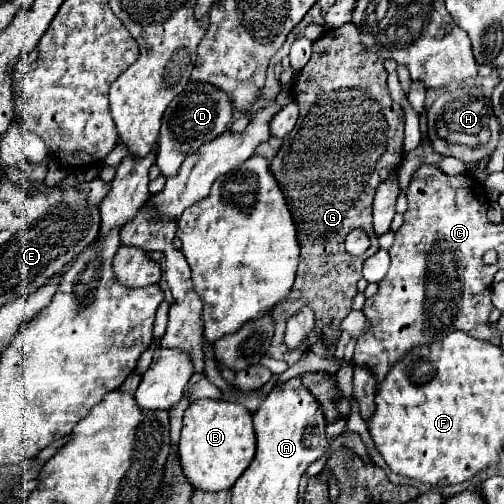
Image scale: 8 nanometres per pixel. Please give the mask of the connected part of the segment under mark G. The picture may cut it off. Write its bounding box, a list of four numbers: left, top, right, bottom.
[267,23,405,365]

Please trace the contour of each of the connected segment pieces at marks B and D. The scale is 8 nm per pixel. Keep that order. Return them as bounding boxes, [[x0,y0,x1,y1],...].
[[179,399,255,491],[155,81,231,177]]

